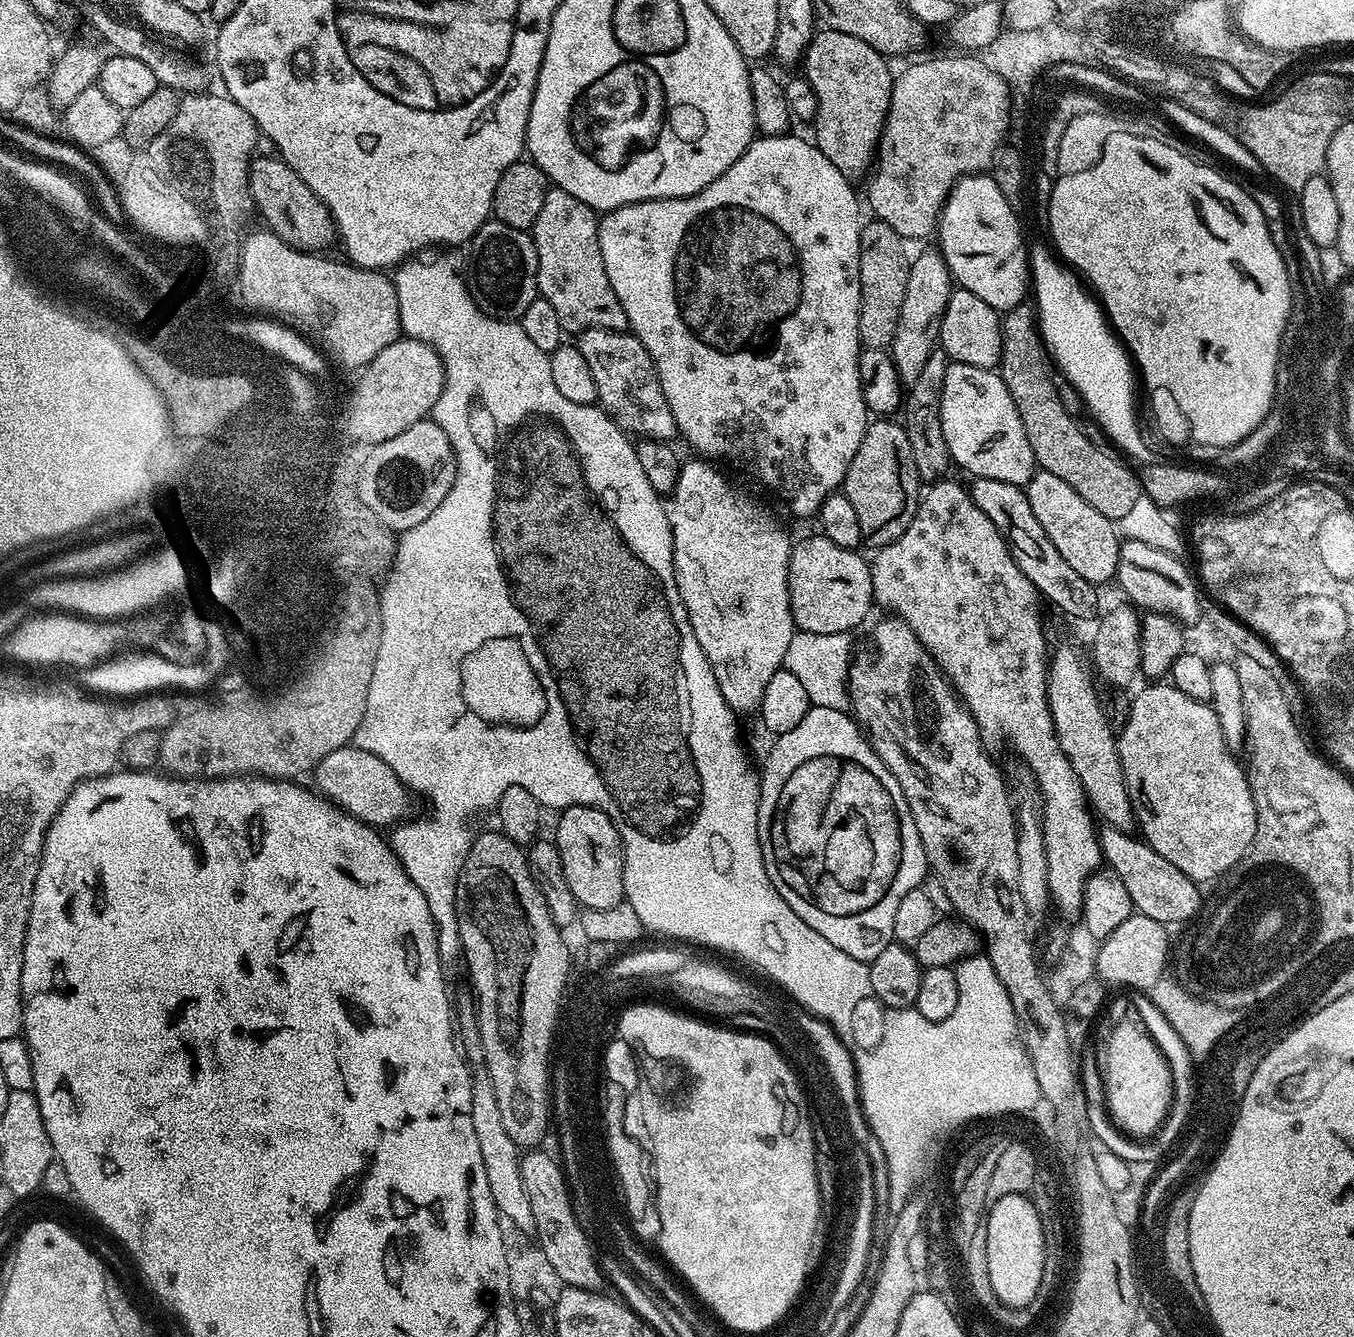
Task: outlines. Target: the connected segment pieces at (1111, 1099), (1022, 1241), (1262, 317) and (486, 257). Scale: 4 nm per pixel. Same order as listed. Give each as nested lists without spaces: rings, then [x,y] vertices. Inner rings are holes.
[[[1139,1023],[1115,1025],[1114,1034],[1106,1037],[1104,1054],[1102,1050],[1102,1073],[1104,1082],[1104,1094],[1106,1097],[1107,1111],[1113,1112],[1115,1108],[1136,1108],[1138,1126],[1142,1130],[1142,1138],[1153,1135],[1163,1125],[1165,1117],[1173,1103],[1173,1086],[1171,1070],[1166,1058],[1162,1055],[1158,1045],[1145,1032]]]
[[[1006,1194],[991,1201],[986,1212],[986,1266],[990,1266],[990,1286],[1001,1303],[1014,1308],[1027,1308],[1045,1283],[1043,1278],[1044,1236],[1040,1213],[1027,1195]]]
[[[1155,135],[1147,140],[1113,138],[1110,146],[1112,155],[1107,164],[1097,166],[1093,172],[1080,172],[1079,178],[1064,180],[1064,185],[1060,188],[1051,185],[1048,192],[1048,228],[1052,231],[1053,240],[1051,243],[1055,251],[1060,251],[1065,256],[1063,259],[1085,281],[1088,279],[1092,283],[1091,291],[1098,297],[1109,325],[1130,355],[1138,359],[1149,391],[1159,394],[1165,388],[1172,392],[1173,406],[1180,408],[1182,415],[1188,416],[1187,431],[1196,432],[1198,438],[1205,440],[1205,444],[1225,444],[1229,448],[1245,439],[1263,422],[1276,396],[1276,364],[1280,339],[1291,308],[1290,278],[1287,277],[1286,262],[1278,246],[1274,246],[1274,238],[1255,195],[1236,184],[1228,184],[1227,178],[1220,176],[1219,170],[1214,166],[1194,170],[1194,159],[1190,158],[1187,151],[1183,151],[1180,156],[1170,154],[1169,148],[1161,146]]]
[[[489,218],[484,221],[476,233],[472,235],[467,245],[468,268],[466,264],[466,276],[470,281],[472,297],[476,304],[487,316],[494,316],[498,320],[516,320],[538,297],[536,290],[536,275],[538,274],[538,254],[531,235],[525,229],[506,226],[500,220]]]

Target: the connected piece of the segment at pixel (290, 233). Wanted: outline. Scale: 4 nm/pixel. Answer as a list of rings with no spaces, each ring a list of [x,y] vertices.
[[[278,156],[253,157],[249,165],[248,188],[253,205],[267,223],[267,229],[292,248],[316,254],[325,251],[324,248],[332,242],[335,243],[335,224],[328,205],[322,203],[301,176]]]

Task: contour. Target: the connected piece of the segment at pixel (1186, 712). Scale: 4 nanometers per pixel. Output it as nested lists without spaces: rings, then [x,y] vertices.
[[[1152,682],[1149,688],[1144,688],[1132,700],[1132,705],[1128,708],[1128,717],[1124,720],[1124,729],[1119,729],[1116,742],[1116,753],[1122,762],[1122,774],[1126,778],[1126,790],[1132,803],[1132,809],[1136,815],[1139,835],[1154,851],[1172,862],[1184,875],[1195,882],[1202,880],[1212,880],[1215,876],[1223,877],[1227,874],[1247,853],[1248,848],[1256,837],[1256,803],[1252,797],[1252,791],[1248,785],[1248,777],[1245,769],[1235,760],[1233,749],[1229,748],[1226,738],[1222,738],[1222,726],[1218,726],[1218,718],[1214,714],[1211,703],[1195,700],[1182,690],[1173,688],[1168,682]]]

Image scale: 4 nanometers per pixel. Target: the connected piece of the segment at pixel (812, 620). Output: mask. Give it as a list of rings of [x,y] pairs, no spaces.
[[[822,534],[796,540],[788,563],[788,593],[792,623],[802,631],[819,634],[851,633],[874,608],[872,569],[855,548],[843,548]]]

